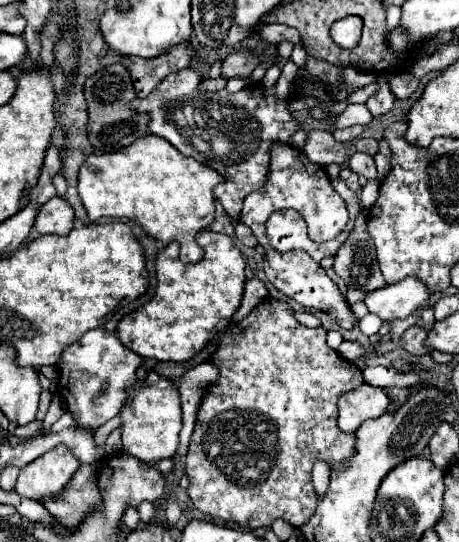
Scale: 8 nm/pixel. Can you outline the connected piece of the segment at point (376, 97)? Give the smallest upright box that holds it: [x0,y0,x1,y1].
[366,77,396,117]

